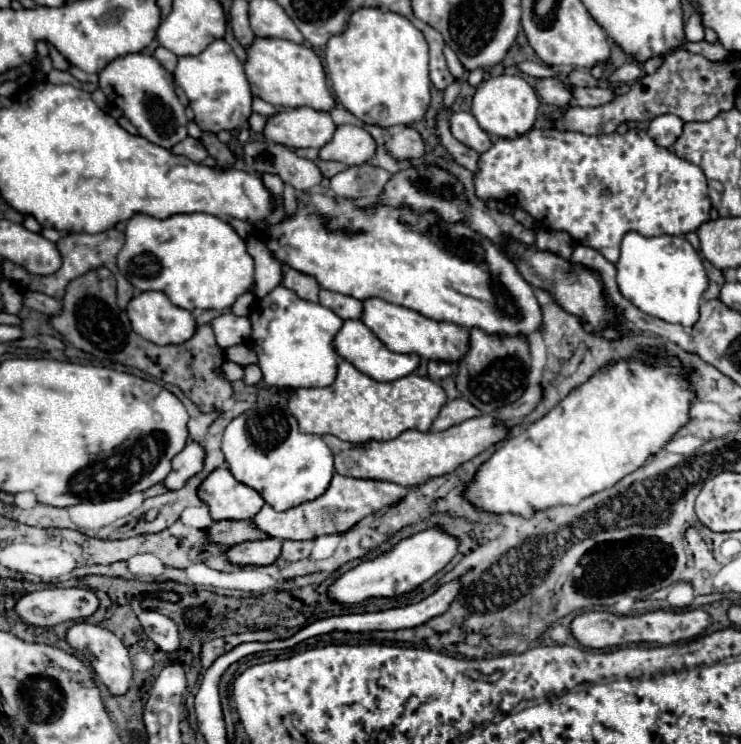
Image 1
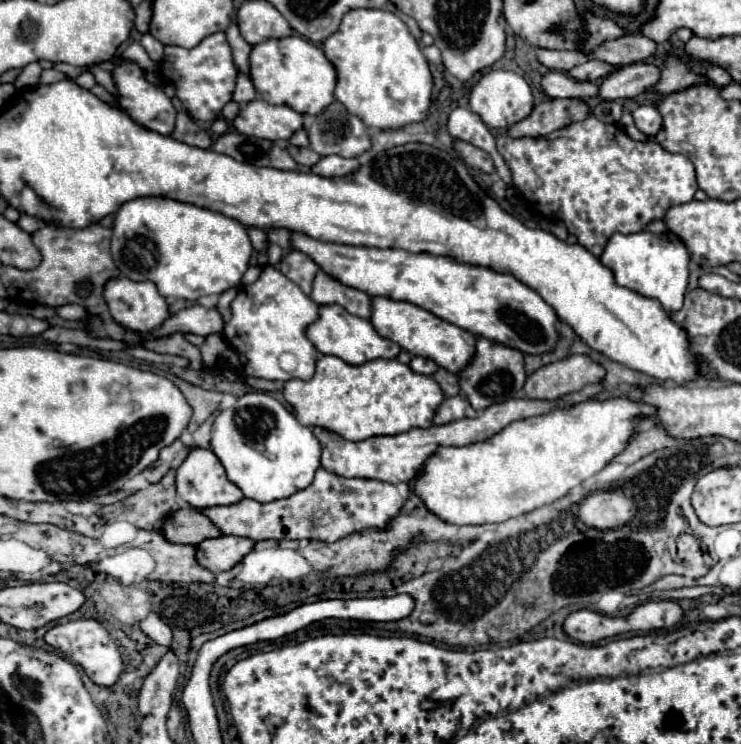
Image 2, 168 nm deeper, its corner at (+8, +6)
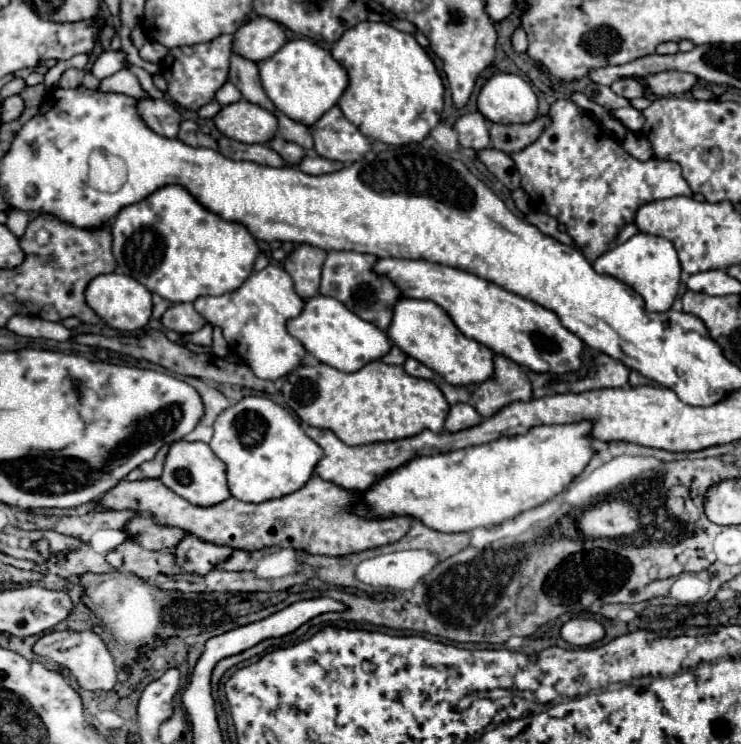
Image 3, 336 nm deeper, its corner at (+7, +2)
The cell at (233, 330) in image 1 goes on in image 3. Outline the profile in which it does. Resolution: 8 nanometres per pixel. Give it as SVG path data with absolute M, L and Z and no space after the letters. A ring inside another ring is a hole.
M175 304L161 316L161 324L165 330L175 330L181 334L193 334L199 328L203 328L207 322L193 308L193 304Z

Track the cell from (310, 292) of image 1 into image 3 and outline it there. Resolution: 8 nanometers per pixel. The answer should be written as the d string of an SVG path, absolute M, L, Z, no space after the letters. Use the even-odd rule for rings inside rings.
M299 244L285 260L283 268L289 272L295 284L295 292L309 300L309 296L319 294L319 280L321 280L321 266L325 262L327 252L309 244Z

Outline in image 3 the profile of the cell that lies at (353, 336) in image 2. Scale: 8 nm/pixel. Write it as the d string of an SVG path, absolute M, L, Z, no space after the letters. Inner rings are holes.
M315 296L311 300L305 300L303 312L297 318L287 322L287 330L319 362L333 366L337 370L343 370L343 372L357 372L365 364L383 358L391 350L389 338L383 330L361 320L357 314L349 312L345 304L329 296Z

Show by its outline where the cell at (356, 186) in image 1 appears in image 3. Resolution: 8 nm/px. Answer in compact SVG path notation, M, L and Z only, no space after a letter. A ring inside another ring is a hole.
M307 154L307 156L301 160L299 168L301 168L303 172L309 172L309 174L313 174L313 176L315 176L315 174L329 174L329 172L337 172L337 168L343 168L343 164L341 164L341 162L325 160L325 158L317 156L317 154Z

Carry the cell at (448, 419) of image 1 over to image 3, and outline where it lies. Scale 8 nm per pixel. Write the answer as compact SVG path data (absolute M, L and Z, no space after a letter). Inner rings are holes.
M453 404L449 410L449 416L445 420L447 432L459 432L471 426L477 426L483 418L477 414L477 410L471 404Z

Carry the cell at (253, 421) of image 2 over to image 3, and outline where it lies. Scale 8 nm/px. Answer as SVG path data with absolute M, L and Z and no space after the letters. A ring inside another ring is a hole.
M245 396L235 406L223 410L215 424L211 450L227 466L231 496L243 502L265 502L301 490L313 476L323 452L305 436L299 420L265 396Z

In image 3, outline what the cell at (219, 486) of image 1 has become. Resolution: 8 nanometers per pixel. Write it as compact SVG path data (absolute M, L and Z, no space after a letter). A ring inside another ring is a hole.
M173 442L165 460L161 482L197 506L213 506L231 496L225 480L225 464L203 442Z

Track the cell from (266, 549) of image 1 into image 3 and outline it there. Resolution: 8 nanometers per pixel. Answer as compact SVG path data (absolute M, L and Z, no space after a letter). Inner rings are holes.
M187 536L175 548L177 564L185 572L195 572L195 574L211 572L217 564L229 560L231 554L233 548L225 548L219 544L205 544L205 540L197 540L195 536Z

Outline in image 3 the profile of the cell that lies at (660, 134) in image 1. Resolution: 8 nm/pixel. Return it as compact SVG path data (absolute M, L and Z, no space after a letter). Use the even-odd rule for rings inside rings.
M619 108L619 110L615 110L615 118L619 118L623 124L625 124L625 128L629 128L631 132L641 132L643 130L643 126L645 126L645 118L643 118L643 114L639 112L639 110L635 110L635 108Z

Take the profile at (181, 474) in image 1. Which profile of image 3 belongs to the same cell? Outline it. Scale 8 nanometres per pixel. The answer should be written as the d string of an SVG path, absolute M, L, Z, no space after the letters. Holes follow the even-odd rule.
M163 446L157 456L151 460L151 462L145 462L141 464L137 470L133 470L127 480L147 480L147 478L159 478L161 476L161 468L165 464L165 456L169 452L169 446Z

